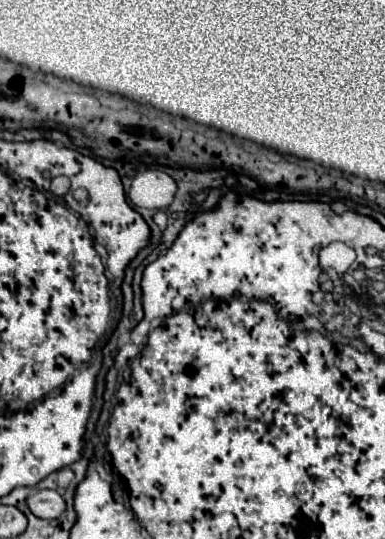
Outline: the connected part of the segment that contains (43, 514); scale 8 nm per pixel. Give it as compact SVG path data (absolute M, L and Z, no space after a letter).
M51 489L31 493L27 505L33 511L33 515L41 519L57 519L65 511L65 499L59 495L59 491L51 491Z

